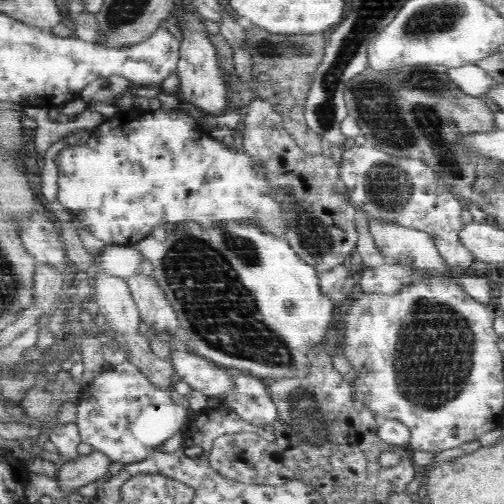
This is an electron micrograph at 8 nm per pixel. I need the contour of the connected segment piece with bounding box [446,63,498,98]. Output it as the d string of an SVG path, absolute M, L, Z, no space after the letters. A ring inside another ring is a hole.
M474 63L449 68L446 71L450 75L450 80L466 91L468 95L483 98L492 86L498 86L496 79Z

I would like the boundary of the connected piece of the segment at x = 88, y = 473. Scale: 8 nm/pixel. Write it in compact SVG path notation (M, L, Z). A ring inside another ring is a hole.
M94 450L88 456L80 456L74 461L68 461L58 474L58 486L62 492L74 492L106 476L112 461L102 452Z

